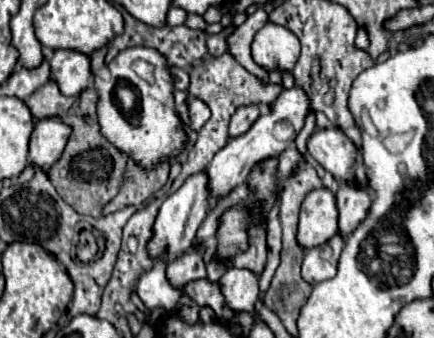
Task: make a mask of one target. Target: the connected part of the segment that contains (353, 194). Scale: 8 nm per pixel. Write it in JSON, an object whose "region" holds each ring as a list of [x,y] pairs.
{"region":[[[348,183],[340,185],[340,191],[336,193],[336,205],[340,211],[338,231],[342,237],[350,237],[354,229],[366,219],[370,203],[372,199],[364,187],[352,187]]]}

